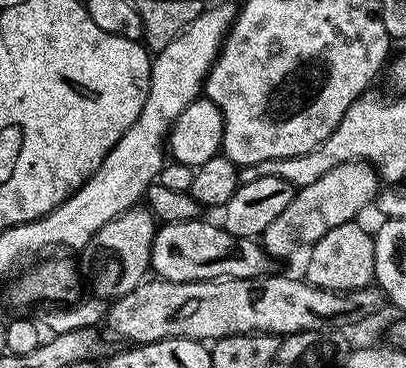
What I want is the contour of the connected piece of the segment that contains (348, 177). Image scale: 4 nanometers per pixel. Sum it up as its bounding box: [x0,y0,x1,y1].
[288,160,380,250]

